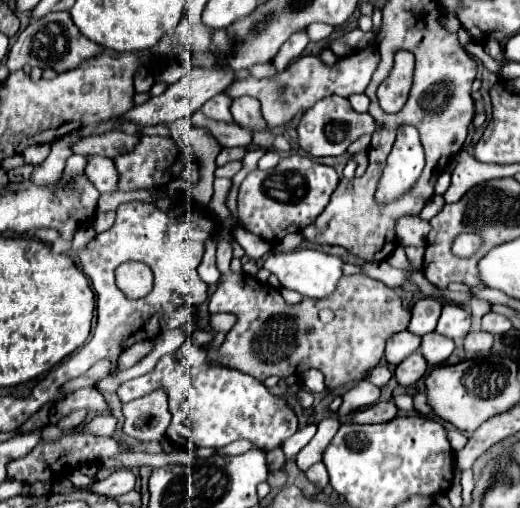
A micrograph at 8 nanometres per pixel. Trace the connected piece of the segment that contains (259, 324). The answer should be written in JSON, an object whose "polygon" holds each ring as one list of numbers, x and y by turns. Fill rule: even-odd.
{"polygon":[[224,233,218,239,216,259,218,269,222,273,222,281,218,283,218,289,210,297,210,313,234,313,238,317,236,325,226,335,226,341,220,347,220,357,216,363,238,369,242,373,252,375,258,381,266,381,270,375,302,375,306,369,314,367,320,369,326,377,326,387,338,387,354,379,364,379,366,371,376,367,384,355,386,341,398,333,404,331,410,323,410,311,402,307,400,295,386,287,382,281,370,279,366,275,348,275,340,279,336,291,324,299,304,299,298,305,288,305,280,291,274,289,268,283,260,283,256,277,246,273,234,273,230,271,230,259,232,259,232,233]]}

